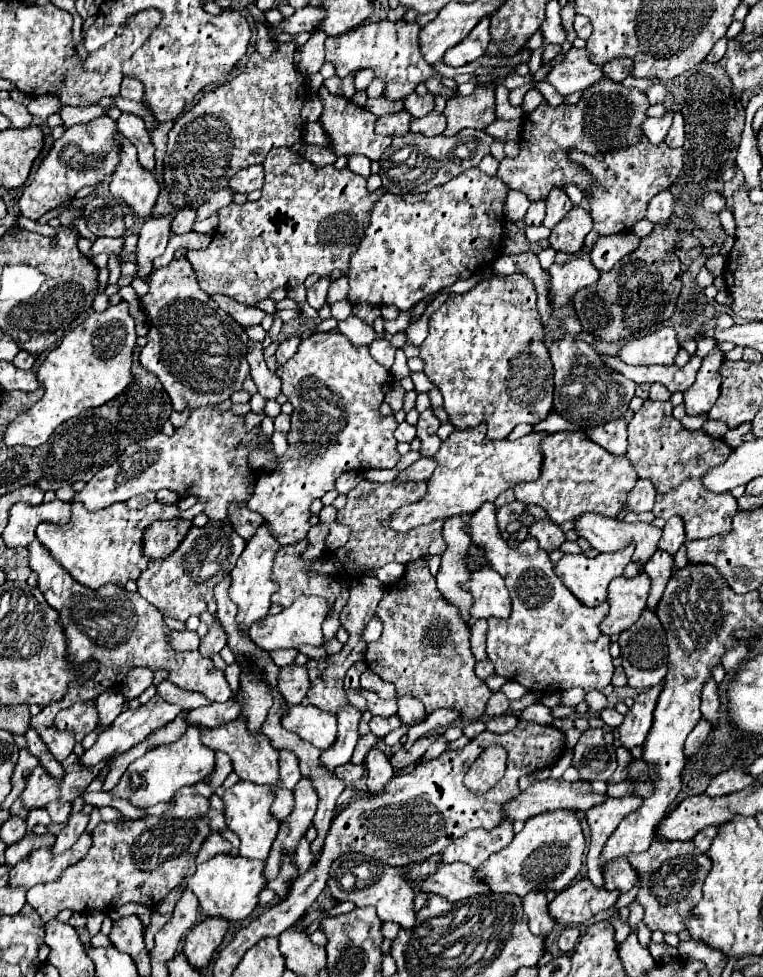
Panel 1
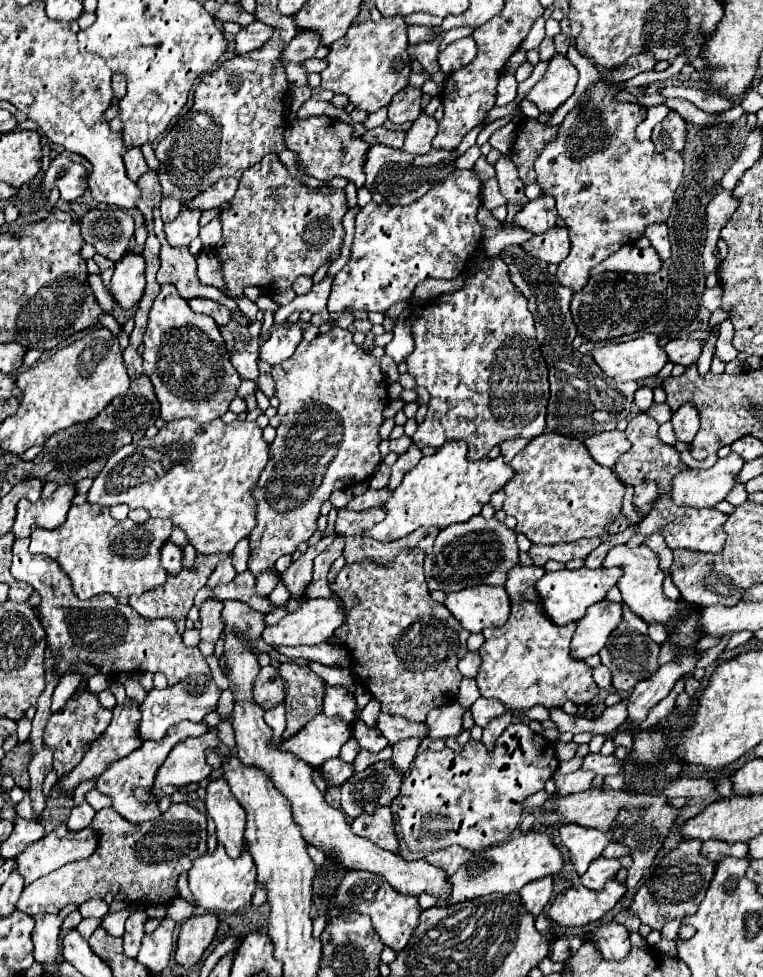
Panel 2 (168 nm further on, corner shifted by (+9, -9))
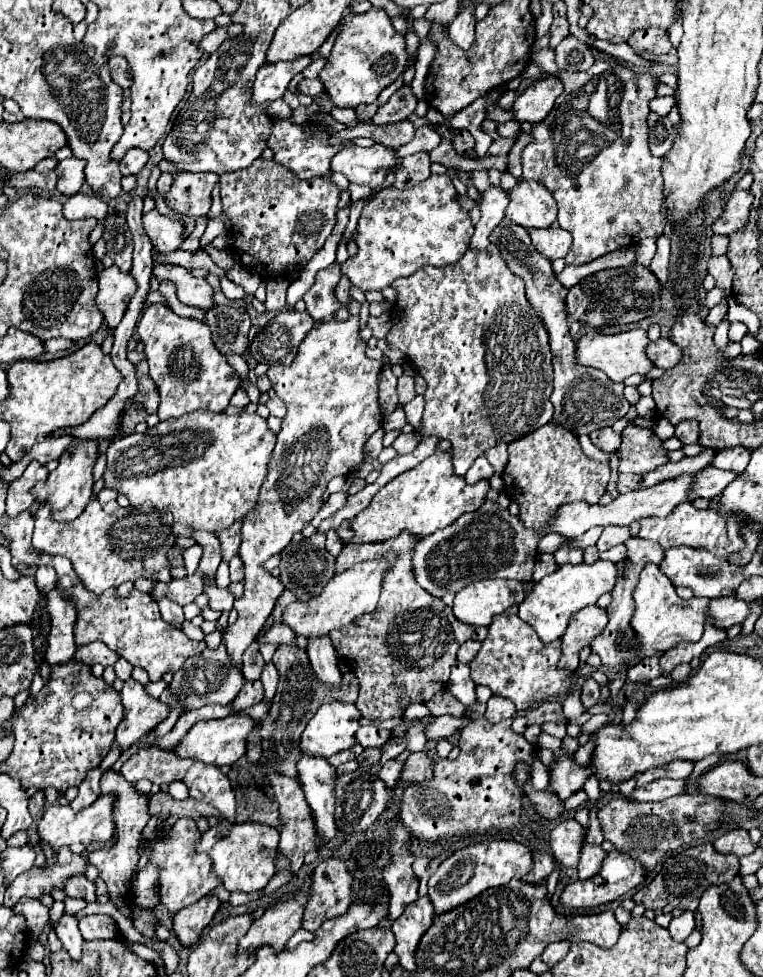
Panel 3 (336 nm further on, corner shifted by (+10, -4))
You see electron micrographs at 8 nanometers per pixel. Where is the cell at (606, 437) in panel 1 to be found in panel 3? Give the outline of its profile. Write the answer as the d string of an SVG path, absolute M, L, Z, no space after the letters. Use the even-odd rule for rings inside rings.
M600 428L600 430L590 432L590 440L592 440L592 444L598 446L600 450L616 452L618 446L622 444L622 434L614 432L612 428Z

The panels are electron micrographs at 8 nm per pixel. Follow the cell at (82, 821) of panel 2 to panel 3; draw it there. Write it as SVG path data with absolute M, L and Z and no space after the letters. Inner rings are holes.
M94 768L94 770L90 770L90 774L82 780L82 784L78 786L78 788L80 788L78 796L70 802L70 808L72 808L74 812L84 810L84 808L92 806L92 804L98 800L98 796L100 796L100 786L98 786L98 782L100 782L100 776L102 776L102 774L104 774L104 772L102 772L100 768Z

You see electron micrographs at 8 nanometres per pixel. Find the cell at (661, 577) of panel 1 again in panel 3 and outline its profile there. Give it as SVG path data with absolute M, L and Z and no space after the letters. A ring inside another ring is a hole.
M661 653L643 659L639 664L627 670L627 679L631 682L651 681L661 675L659 660Z

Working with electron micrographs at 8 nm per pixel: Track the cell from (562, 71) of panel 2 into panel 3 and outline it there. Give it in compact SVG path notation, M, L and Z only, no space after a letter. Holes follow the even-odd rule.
M546 74L546 78L530 84L514 102L516 120L520 122L542 122L554 108L554 100L562 94L562 82L556 74Z

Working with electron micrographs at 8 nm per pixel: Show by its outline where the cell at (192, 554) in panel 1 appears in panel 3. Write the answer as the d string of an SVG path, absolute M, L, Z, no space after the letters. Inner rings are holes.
M196 571L193 575L186 576L182 579L172 579L168 584L158 584L148 592L150 598L154 602L158 602L158 598L168 598L174 600L180 606L190 604L198 594L203 590L203 574Z

